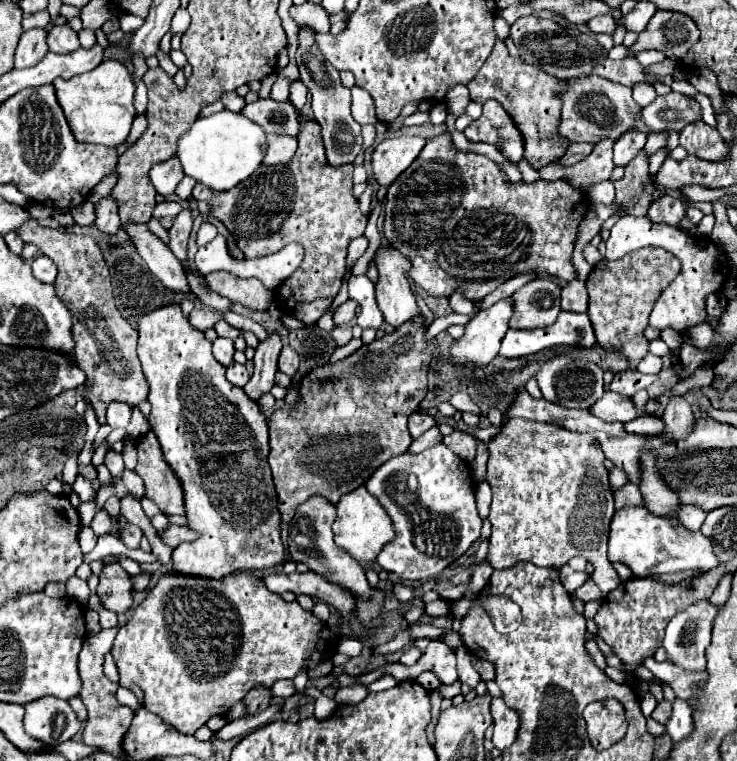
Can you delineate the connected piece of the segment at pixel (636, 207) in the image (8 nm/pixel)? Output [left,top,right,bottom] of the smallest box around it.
[614,150,656,216]

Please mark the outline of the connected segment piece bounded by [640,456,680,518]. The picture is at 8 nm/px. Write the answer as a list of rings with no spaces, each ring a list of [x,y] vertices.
[[[644,456],[644,476],[640,482],[640,492],[646,500],[646,506],[650,512],[658,514],[658,516],[672,516],[676,518],[676,506],[678,496],[664,484],[664,480],[660,480],[660,472],[656,472],[656,464],[654,464],[654,456]]]

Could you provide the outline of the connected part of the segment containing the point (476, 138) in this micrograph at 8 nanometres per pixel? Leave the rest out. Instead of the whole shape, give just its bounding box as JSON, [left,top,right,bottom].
[464,100,524,162]

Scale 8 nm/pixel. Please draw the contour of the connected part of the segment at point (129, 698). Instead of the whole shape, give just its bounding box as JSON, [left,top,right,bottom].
[116,688,140,710]

